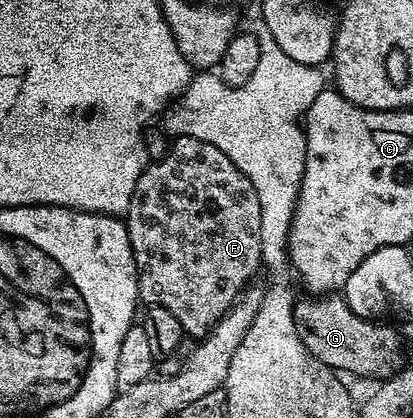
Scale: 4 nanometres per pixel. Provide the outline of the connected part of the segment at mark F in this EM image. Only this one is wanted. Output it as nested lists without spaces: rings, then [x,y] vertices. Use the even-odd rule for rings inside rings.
[[[184,136],[175,139],[175,141],[175,144],[170,148],[170,153],[159,164],[151,163],[136,182],[136,190],[132,194],[128,210],[124,214],[124,223],[128,230],[128,238],[138,271],[138,294],[141,303],[169,310],[176,318],[176,322],[180,322],[183,333],[187,337],[201,338],[214,327],[218,320],[224,318],[226,311],[238,301],[238,297],[253,281],[250,279],[257,274],[258,268],[263,267],[262,251],[260,250],[260,198],[256,198],[256,190],[252,186],[252,182],[248,182],[248,178],[231,162],[228,154],[224,154],[224,150],[216,150],[216,146],[212,146],[208,142],[200,142],[191,136]]]

